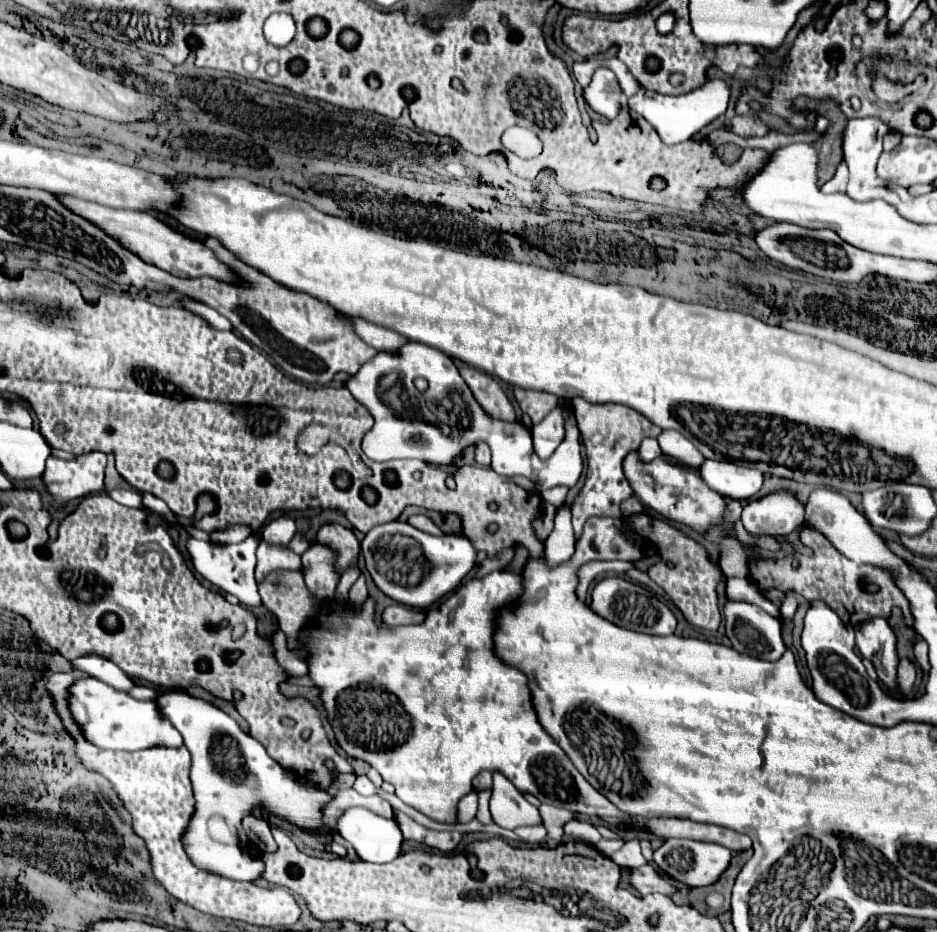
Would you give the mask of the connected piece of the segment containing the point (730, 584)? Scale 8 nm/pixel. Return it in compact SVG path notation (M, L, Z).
M725 577L726 588L725 593L728 600L731 601L749 601L757 607L761 607L763 611L767 611L769 615L777 617L777 607L773 603L769 603L755 587L755 583L750 577Z

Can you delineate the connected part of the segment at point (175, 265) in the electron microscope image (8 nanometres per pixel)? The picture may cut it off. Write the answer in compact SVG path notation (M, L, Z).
M57 195L57 197L73 213L79 213L81 217L87 217L91 223L99 225L107 235L111 235L113 239L121 241L127 249L131 249L143 261L147 261L151 265L159 265L159 269L167 269L167 273L171 273L171 275L191 277L191 279L209 275L209 277L225 281L225 283L241 283L237 273L229 265L219 261L215 257L215 253L203 241L191 239L191 237L175 231L173 227L169 227L167 223L159 221L157 217L153 217L149 213L111 209L111 207L105 207L105 205L99 205L99 203L91 203L91 201L83 201L83 199L77 199L77 197L71 197L71 195Z

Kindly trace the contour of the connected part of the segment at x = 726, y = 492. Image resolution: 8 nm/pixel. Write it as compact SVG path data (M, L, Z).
M707 459L699 469L703 481L717 493L731 499L751 499L763 485L763 473L759 469L741 467L729 461Z

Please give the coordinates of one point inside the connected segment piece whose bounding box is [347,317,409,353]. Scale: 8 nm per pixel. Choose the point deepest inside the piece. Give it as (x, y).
(383, 339)

